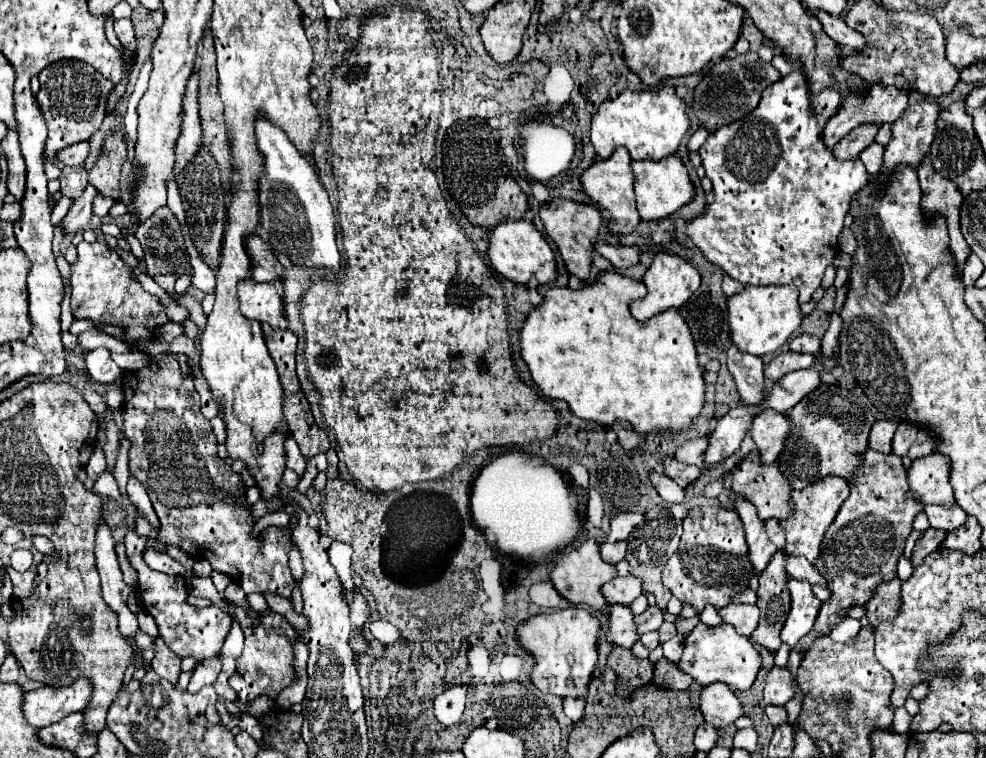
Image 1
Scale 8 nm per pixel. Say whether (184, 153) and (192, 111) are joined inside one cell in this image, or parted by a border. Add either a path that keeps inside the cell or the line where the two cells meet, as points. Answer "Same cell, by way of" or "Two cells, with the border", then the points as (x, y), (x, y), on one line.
Same cell, by way of (191, 133)

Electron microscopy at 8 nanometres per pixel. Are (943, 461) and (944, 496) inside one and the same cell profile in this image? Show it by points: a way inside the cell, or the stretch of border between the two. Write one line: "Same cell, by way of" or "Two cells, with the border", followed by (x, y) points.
Same cell, by way of (942, 479)

